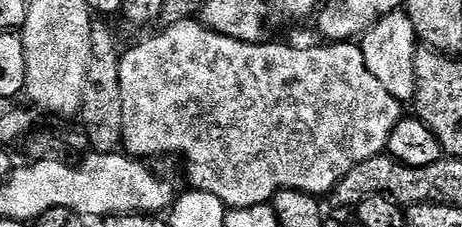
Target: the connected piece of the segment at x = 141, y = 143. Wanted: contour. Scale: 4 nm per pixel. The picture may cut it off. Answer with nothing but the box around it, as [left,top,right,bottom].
[119,19,404,210]

